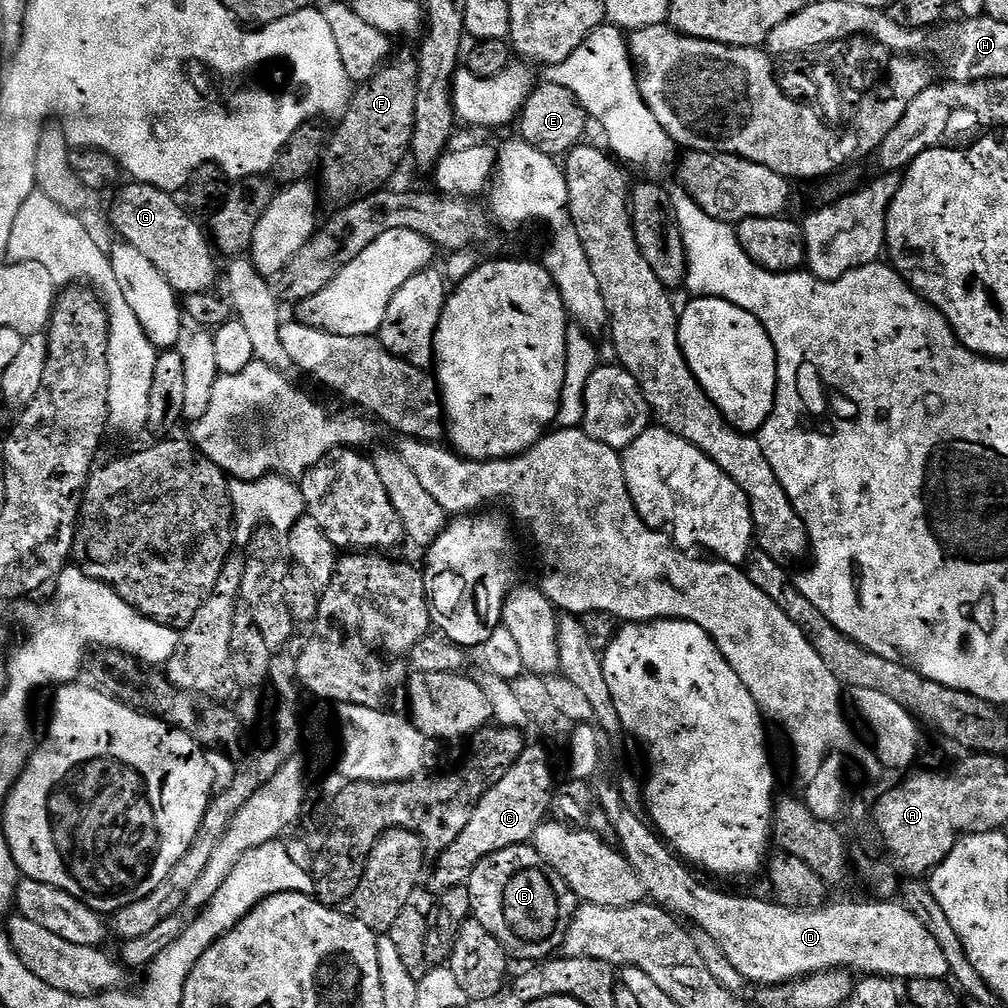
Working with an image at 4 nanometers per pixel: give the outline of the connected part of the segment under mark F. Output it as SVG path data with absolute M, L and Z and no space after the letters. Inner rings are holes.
M411 51L398 52L396 60L395 56L389 59L353 91L352 101L335 125L336 133L327 137L318 177L325 190L336 196L381 191L399 170L400 163L409 159L416 125L418 66Z

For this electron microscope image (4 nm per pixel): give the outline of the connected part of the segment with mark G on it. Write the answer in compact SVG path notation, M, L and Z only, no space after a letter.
M126 184L115 193L117 196L113 198L112 209L108 212L113 230L120 235L117 237L123 243L134 246L134 250L142 253L149 262L154 262L154 266L158 266L158 274L170 282L177 294L207 293L215 289L217 257L205 229L203 232L192 221L193 213L183 203L180 205L173 193L163 192L149 184Z

